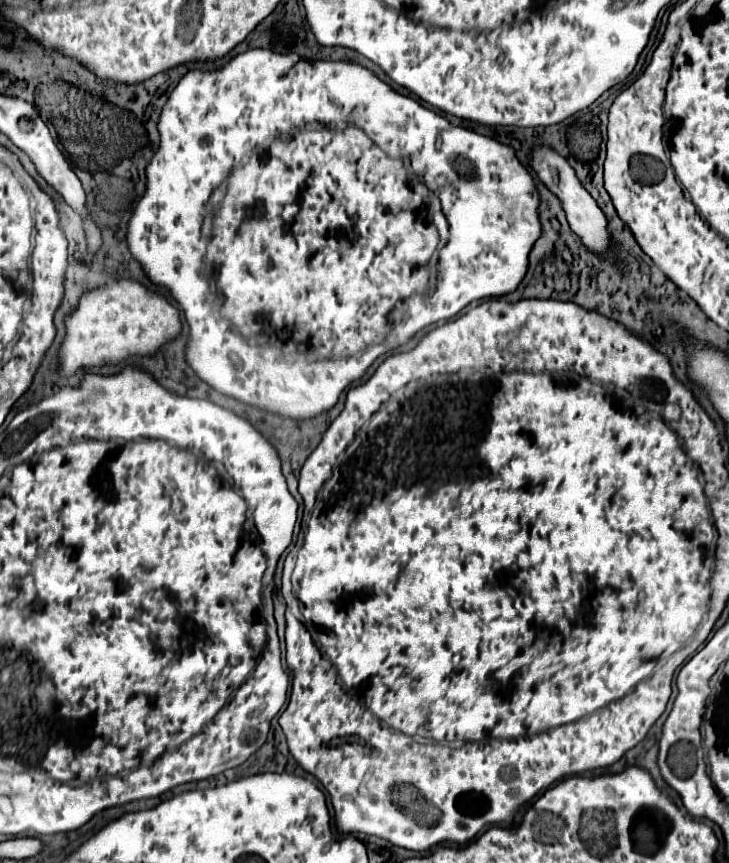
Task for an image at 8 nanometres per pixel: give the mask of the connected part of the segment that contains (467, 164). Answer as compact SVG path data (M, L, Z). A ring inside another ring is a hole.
M267 48L247 50L235 56L221 70L187 72L181 78L181 82L175 86L175 90L169 94L169 100L165 102L161 110L157 130L159 130L161 142L145 168L145 192L127 222L127 234L125 234L127 248L131 256L141 264L145 276L155 286L167 288L171 296L179 302L179 306L183 308L183 314L189 326L185 362L191 366L195 376L201 378L205 384L209 384L213 390L229 398L235 398L243 404L277 414L285 420L301 422L331 410L335 402L339 400L339 394L351 382L359 380L379 356L399 348L429 324L453 318L459 310L463 310L473 300L497 298L517 290L517 286L521 284L529 268L529 252L533 244L537 242L537 238L541 236L541 222L539 222L541 196L533 176L517 160L515 150L511 146L505 146L491 137L481 136L467 128L449 124L445 116L435 114L433 110L423 108L417 100L395 92L389 84L381 82L371 70L355 62L307 60L307 58L299 58L293 52L279 54ZM311 122L321 122L325 126L325 128L311 130L313 140L287 140L289 138L287 134L293 132L293 128L303 128L305 124L311 124ZM221 180L227 180L227 190L220 185ZM428 190L433 190L439 196L441 207L431 207L428 203ZM217 204L219 204L219 212L213 214L213 222L211 222L211 217L205 215L211 215L212 207ZM221 294L231 296L231 302L247 302L247 304L253 302L255 306L253 310L259 312L260 317L262 314L273 314L271 324L275 326L277 338L283 342L283 348L287 346L287 354L291 354L291 360L287 360L281 354L279 346L275 346L275 340L277 340L275 336L270 336L269 346L251 348L247 344L247 340L250 342L249 336L239 336L237 332L229 332L229 324L221 320L223 316L223 302L219 298ZM285 334L289 338L291 336L301 338L305 344L285 342L283 340Z

